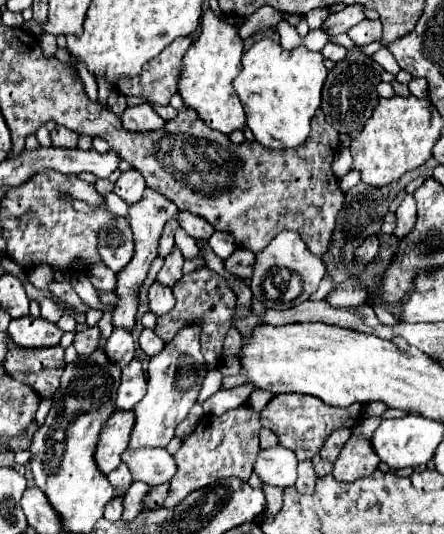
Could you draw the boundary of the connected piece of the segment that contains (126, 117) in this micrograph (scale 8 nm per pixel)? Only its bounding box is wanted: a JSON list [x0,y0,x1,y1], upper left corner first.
[122,103,164,133]

